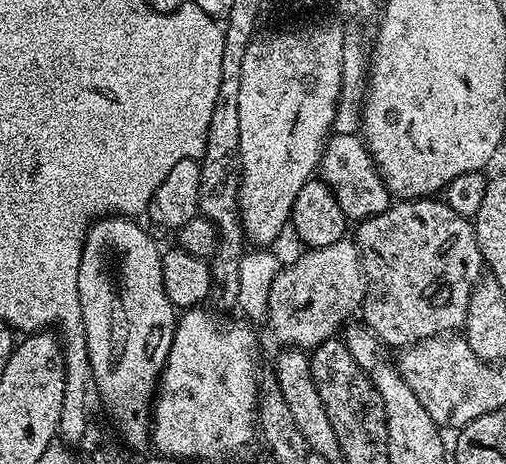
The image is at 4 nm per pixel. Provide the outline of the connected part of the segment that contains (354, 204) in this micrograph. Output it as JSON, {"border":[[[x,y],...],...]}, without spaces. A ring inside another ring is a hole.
{"border":[[[337,132],[327,139],[317,175],[330,187],[336,202],[340,202],[340,210],[344,210],[347,221],[367,220],[388,210],[392,197],[378,167],[374,165],[374,159],[370,157],[370,151],[366,149],[365,139],[358,134],[353,136],[350,132]]]}

